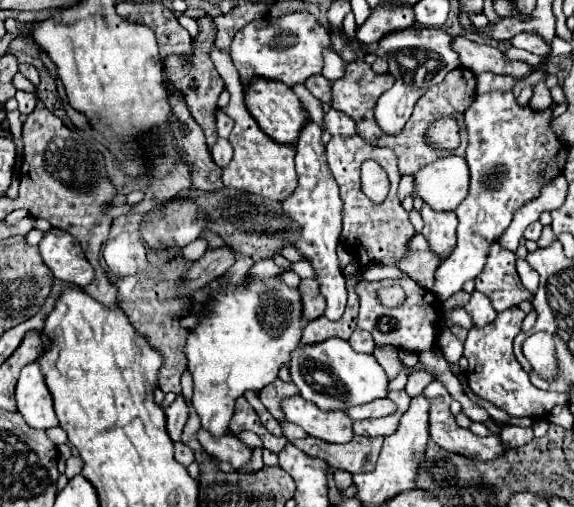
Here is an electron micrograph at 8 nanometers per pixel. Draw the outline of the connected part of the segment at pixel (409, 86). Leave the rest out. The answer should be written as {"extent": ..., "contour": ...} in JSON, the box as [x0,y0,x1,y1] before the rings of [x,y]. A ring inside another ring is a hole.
{"extent":[375,24,461,136],"contour":[[[413,24],[409,28],[403,28],[403,30],[387,32],[379,40],[377,56],[387,60],[389,74],[395,76],[393,88],[387,90],[381,98],[378,98],[377,104],[375,104],[375,120],[377,120],[379,128],[387,136],[399,134],[403,130],[403,126],[407,124],[415,102],[431,86],[443,82],[447,72],[451,72],[453,68],[461,66],[459,62],[447,62],[447,34],[445,34],[445,30],[433,28],[429,32],[429,28],[423,28],[423,26],[417,26],[417,24]]]}

